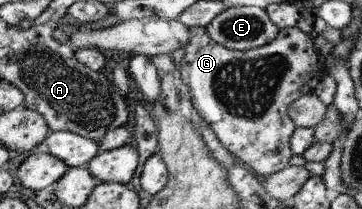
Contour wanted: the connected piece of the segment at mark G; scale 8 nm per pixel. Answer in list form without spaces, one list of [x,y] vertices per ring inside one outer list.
[[[192,26],[184,51],[179,68],[180,85],[190,91],[193,107],[219,137],[221,144],[242,166],[262,180],[288,166],[293,155],[291,135],[297,128],[289,115],[289,108],[304,94],[314,92],[324,77],[324,60],[314,49],[312,37],[297,27],[282,28],[270,43],[240,51],[217,44],[205,27]]]

